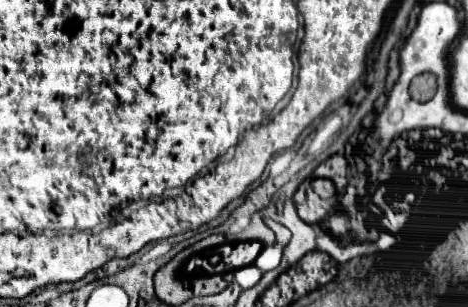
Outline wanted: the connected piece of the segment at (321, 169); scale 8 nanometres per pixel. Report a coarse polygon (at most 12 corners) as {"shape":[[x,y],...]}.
{"shape":[[343,155],[329,157],[313,171],[327,177],[343,195],[347,185],[347,161]]}

